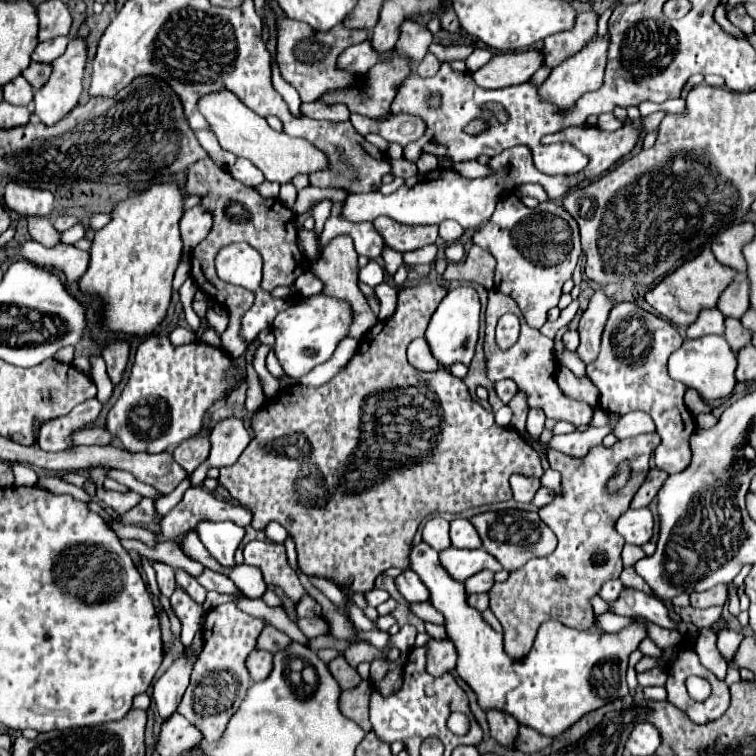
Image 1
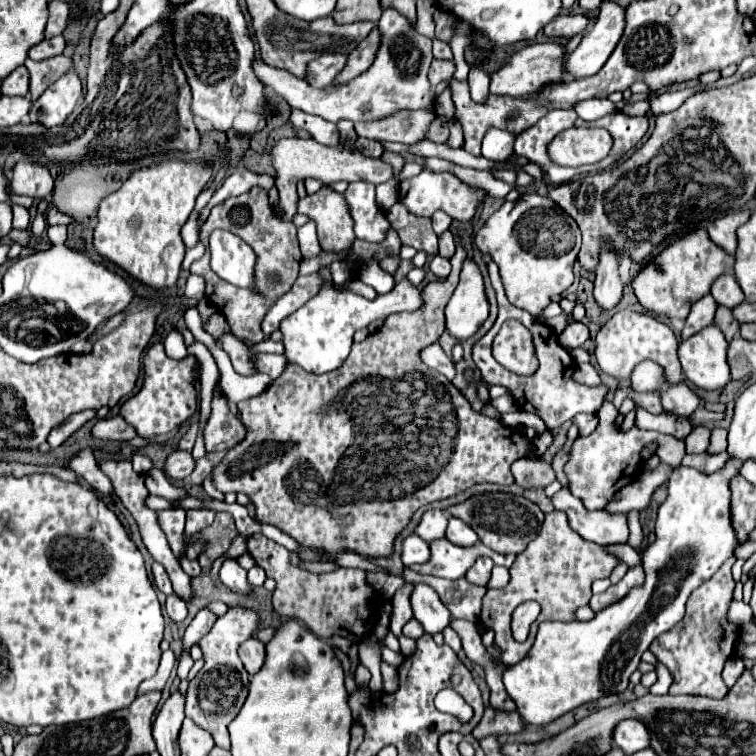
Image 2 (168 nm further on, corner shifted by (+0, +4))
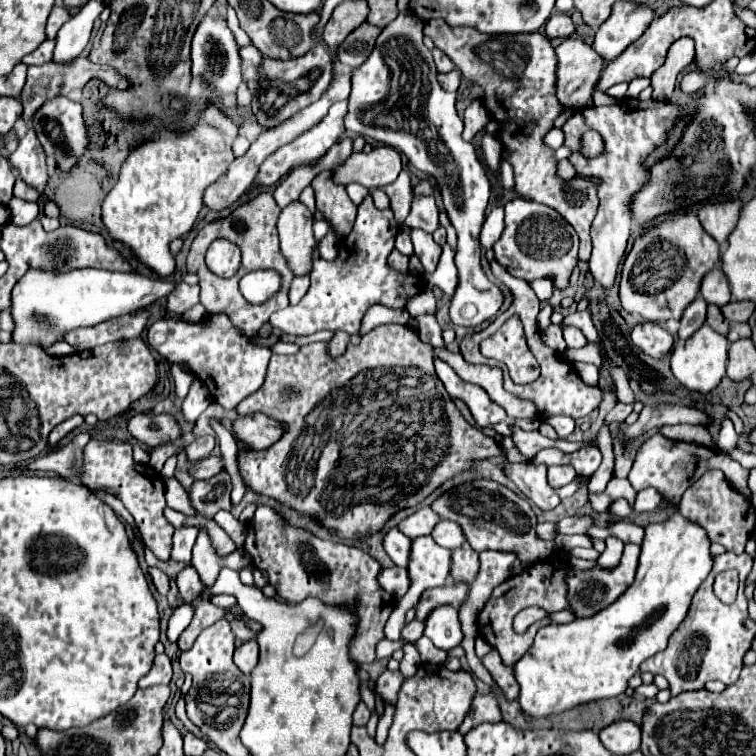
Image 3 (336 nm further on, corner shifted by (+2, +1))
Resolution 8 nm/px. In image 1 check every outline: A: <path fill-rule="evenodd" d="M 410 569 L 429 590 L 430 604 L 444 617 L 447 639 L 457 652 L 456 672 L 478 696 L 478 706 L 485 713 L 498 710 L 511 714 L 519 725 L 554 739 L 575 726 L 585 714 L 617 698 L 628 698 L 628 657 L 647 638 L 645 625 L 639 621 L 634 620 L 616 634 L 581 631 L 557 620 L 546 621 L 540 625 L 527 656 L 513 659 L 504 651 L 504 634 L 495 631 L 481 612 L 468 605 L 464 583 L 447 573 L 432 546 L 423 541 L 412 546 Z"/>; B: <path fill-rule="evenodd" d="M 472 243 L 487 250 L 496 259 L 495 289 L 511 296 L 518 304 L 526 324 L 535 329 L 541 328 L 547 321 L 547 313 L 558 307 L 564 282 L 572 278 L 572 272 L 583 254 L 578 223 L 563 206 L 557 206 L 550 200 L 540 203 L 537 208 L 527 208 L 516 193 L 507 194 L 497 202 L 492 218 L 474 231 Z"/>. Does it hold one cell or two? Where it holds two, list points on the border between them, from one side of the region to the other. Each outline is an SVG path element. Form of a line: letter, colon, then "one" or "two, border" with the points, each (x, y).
A: one
B: one

